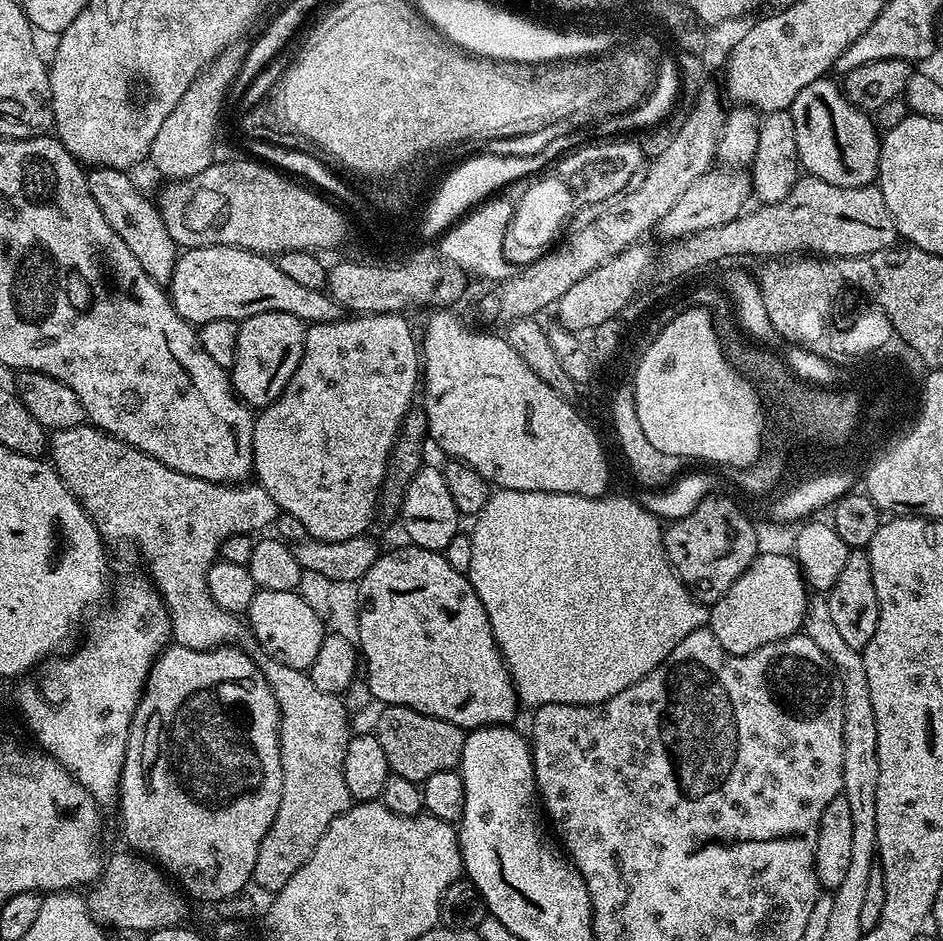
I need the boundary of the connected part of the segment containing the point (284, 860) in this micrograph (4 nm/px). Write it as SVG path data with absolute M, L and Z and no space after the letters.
M265 652L254 656L263 683L272 689L278 713L280 737L280 761L282 762L282 802L278 802L278 814L262 846L258 846L258 862L254 862L252 880L268 894L275 894L290 882L297 870L314 854L314 846L326 834L326 826L338 818L354 801L346 790L344 759L350 739L348 719L341 697L326 694L310 682L305 670L294 670L270 659Z

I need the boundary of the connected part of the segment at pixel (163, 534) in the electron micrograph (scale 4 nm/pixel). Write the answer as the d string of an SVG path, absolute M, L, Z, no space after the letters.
M88 422L73 428L67 428L66 430L52 432L50 436L50 456L51 452L50 463L52 467L55 468L56 473L62 478L64 485L74 494L76 501L84 507L86 514L100 532L100 537L104 540L105 545L112 546L112 544L120 543L124 548L133 548L144 559L145 570L143 569L143 571L146 573L147 579L151 580L152 585L156 588L156 593L160 595L168 611L170 626L172 627L171 639L175 643L187 648L223 648L225 646L235 646L245 650L252 650L252 648L255 649L257 647L256 638L252 635L247 623L237 613L222 610L222 606L218 606L218 602L214 602L214 598L210 598L208 571L213 562L219 557L220 547L226 538L230 538L234 534L260 534L256 532L262 531L267 524L268 527L275 525L278 515L276 503L274 498L270 498L270 494L266 494L266 490L260 487L259 483L215 484L214 482L206 482L202 478L194 478L190 474L182 474L178 470L170 470L170 466L150 458L145 452L139 452L137 448L132 448L126 442L108 435L101 428L95 427Z

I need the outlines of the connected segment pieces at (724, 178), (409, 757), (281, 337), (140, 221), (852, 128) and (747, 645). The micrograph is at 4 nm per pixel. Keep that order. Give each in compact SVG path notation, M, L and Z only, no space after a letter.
M727 166L713 167L712 171L702 174L698 182L692 183L682 198L674 202L674 206L670 206L666 216L660 220L658 232L672 242L677 238L695 236L702 230L714 230L714 226L726 226L726 222L734 222L742 215L744 203L752 195L752 177L747 171L733 170Z
M389 704L379 710L374 734L378 738L378 746L382 746L382 754L386 754L389 769L395 775L422 782L430 778L430 774L438 774L438 770L453 770L459 765L465 729L397 704Z
M281 312L254 314L254 318L239 321L239 325L234 362L230 369L232 390L249 409L259 410L279 398L294 370L298 370L298 362L304 353L306 325L294 318L294 314Z
M93 167L87 173L90 194L94 194L94 202L98 202L98 210L106 217L106 222L114 226L118 238L126 242L130 254L138 258L138 266L146 270L155 284L161 286L171 285L176 257L178 255L178 246L174 238L170 238L170 230L160 217L159 207L131 180L128 172L119 172L113 168Z
M824 77L810 83L794 98L794 102L788 109L794 121L794 138L798 147L801 169L807 175L843 188L861 188L864 185L873 184L879 175L881 141L875 121L869 113L854 107L844 96L841 85L831 80Z
M761 551L746 571L710 608L714 638L730 654L745 656L776 640L797 635L803 629L810 599L800 567L791 555Z

